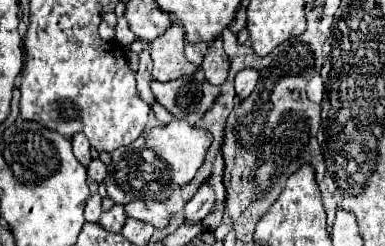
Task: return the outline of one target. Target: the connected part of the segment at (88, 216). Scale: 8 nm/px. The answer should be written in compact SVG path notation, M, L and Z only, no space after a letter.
M93 194L85 206L85 220L87 222L97 222L101 216L101 196Z

